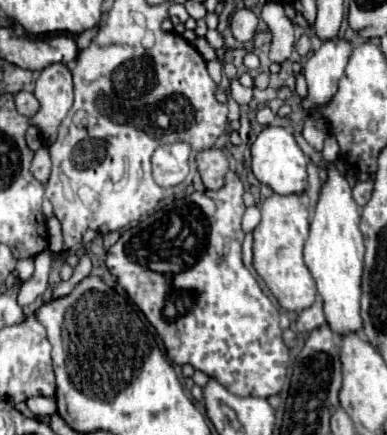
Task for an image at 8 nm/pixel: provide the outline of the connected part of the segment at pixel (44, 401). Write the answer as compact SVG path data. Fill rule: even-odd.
M28 398L26 406L36 414L36 416L52 416L56 412L56 402L52 398Z

